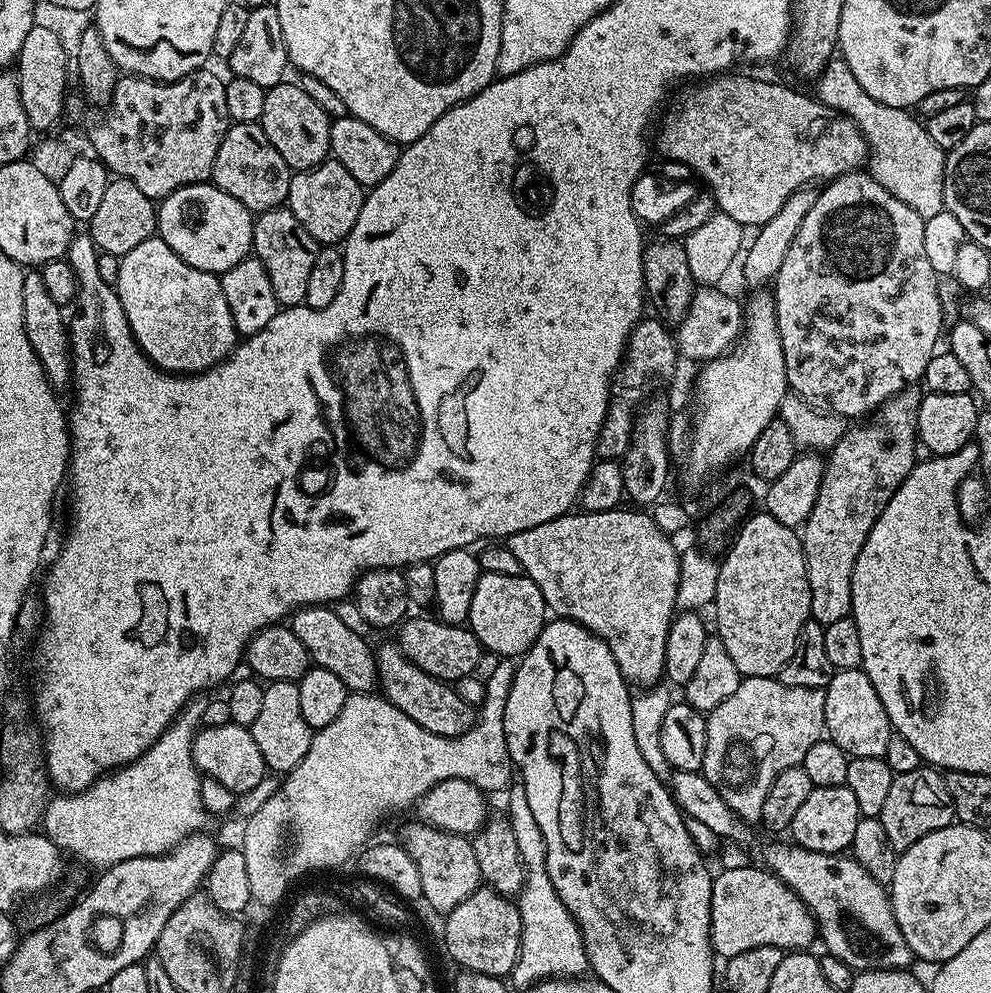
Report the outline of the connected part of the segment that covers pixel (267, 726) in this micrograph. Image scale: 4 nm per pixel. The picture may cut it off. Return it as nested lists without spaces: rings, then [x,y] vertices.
[[[274,680],[264,684],[262,707],[258,718],[250,725],[254,743],[262,753],[265,769],[272,774],[287,774],[306,758],[314,730],[302,718],[302,705],[298,699],[298,683],[295,680]]]

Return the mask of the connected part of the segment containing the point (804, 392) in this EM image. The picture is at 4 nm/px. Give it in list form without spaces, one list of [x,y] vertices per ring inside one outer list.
[[[857,170],[842,174],[837,180],[827,181],[819,189],[814,206],[802,221],[786,256],[774,279],[776,298],[776,321],[782,338],[782,358],[786,358],[786,378],[789,389],[806,401],[813,409],[845,418],[875,413],[880,405],[902,390],[919,385],[924,378],[926,362],[936,355],[944,328],[945,305],[940,303],[940,284],[933,257],[930,255],[930,240],[924,237],[926,222],[906,202],[898,202],[890,190],[886,190],[867,171]]]

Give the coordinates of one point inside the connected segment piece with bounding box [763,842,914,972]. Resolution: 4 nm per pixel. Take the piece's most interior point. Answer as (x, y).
(854, 917)

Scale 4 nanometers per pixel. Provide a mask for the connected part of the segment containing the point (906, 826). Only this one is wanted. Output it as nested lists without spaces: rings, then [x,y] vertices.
[[[921,766],[918,770],[910,770],[910,774],[893,775],[878,819],[882,822],[882,830],[886,830],[886,838],[890,838],[890,846],[899,854],[914,846],[918,838],[926,838],[926,834],[934,834],[934,830],[942,830],[953,823],[955,815],[943,775],[931,766]]]

